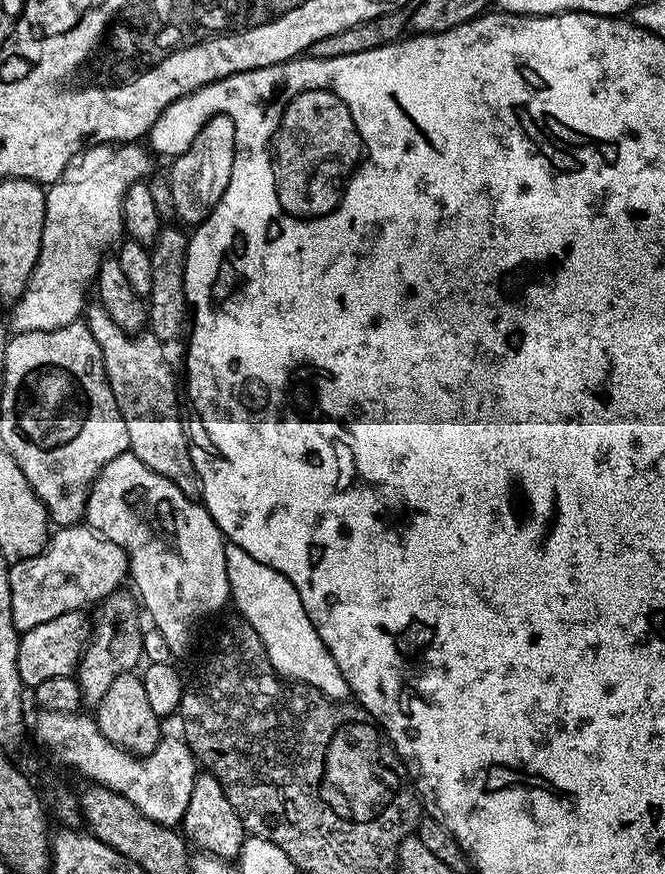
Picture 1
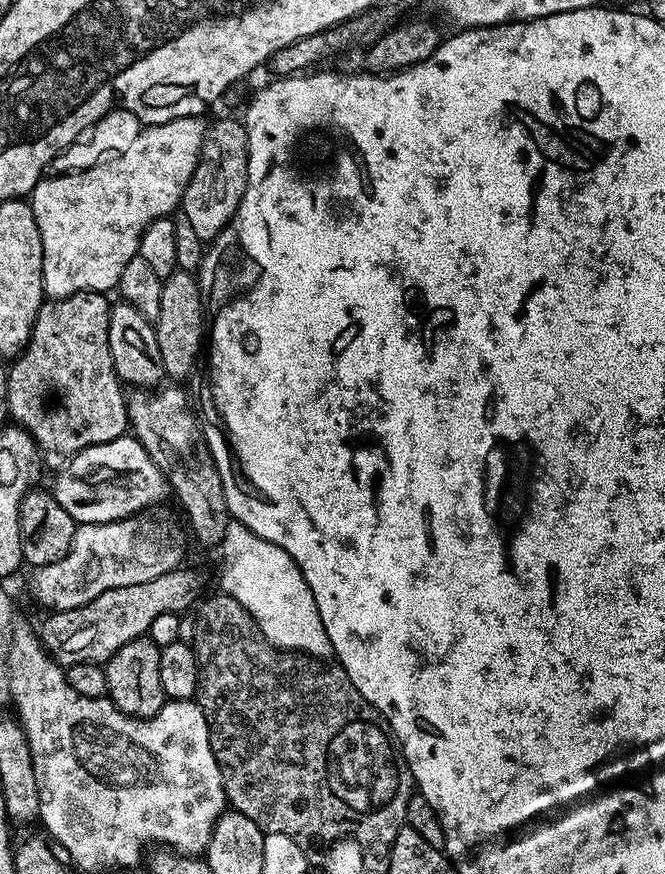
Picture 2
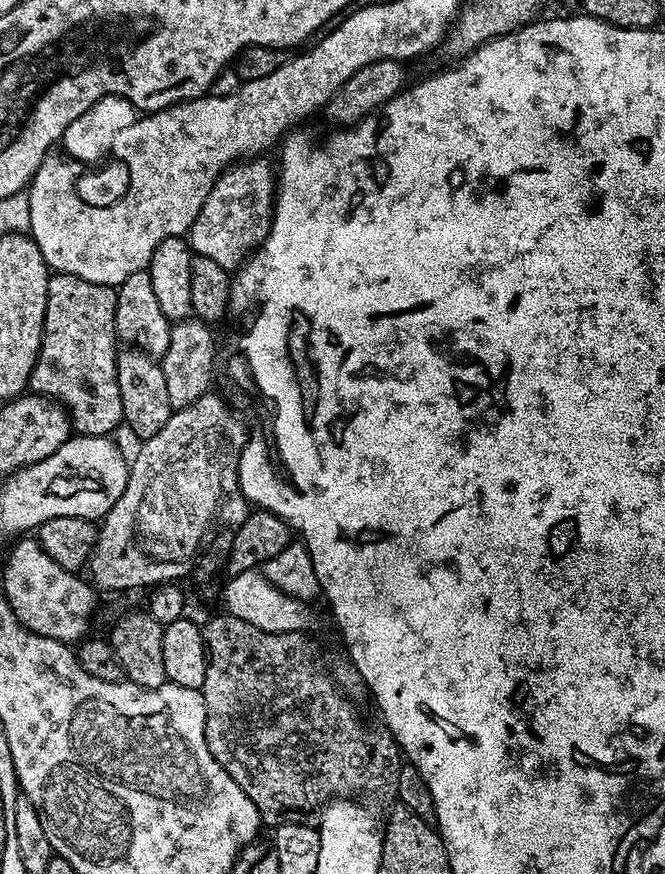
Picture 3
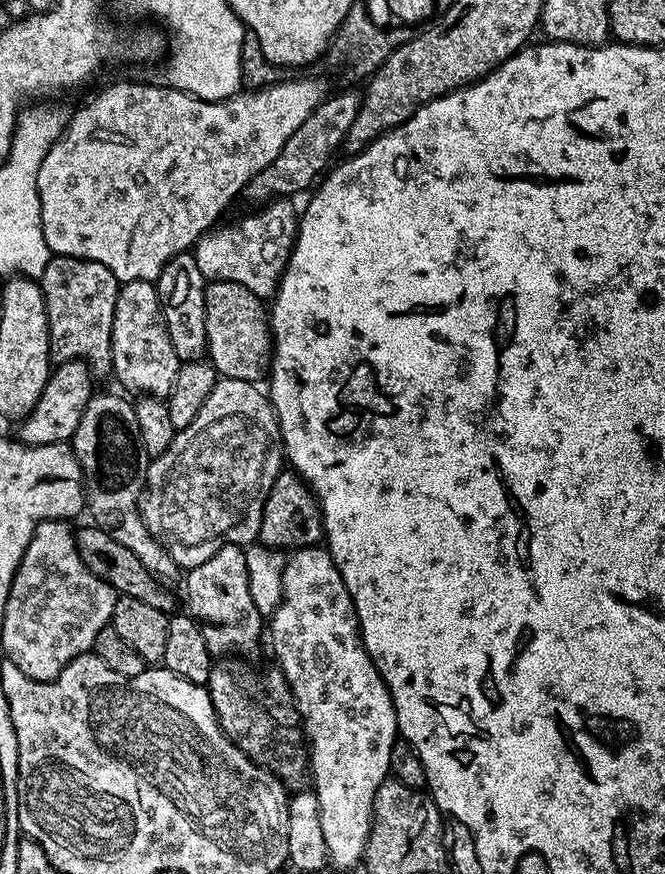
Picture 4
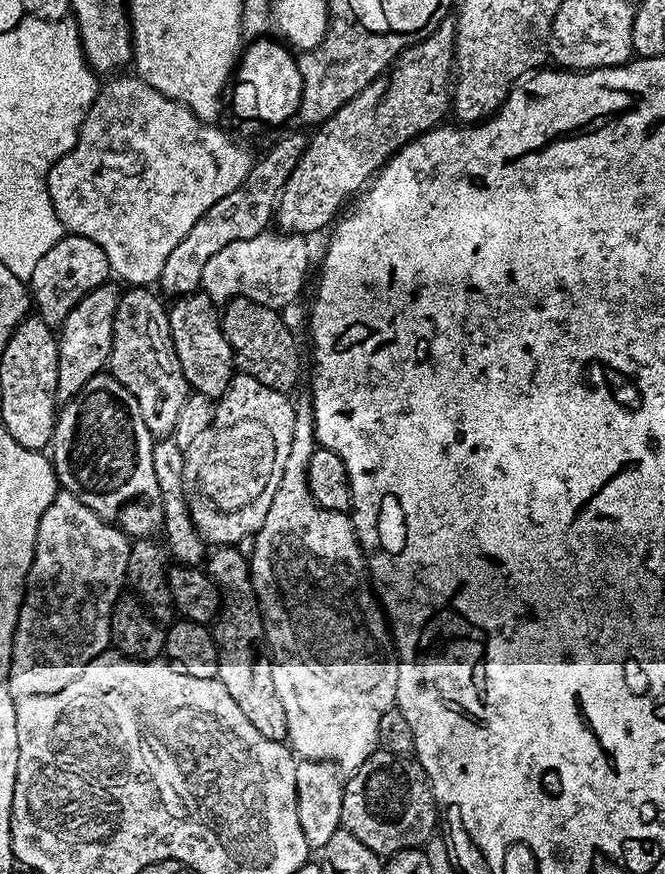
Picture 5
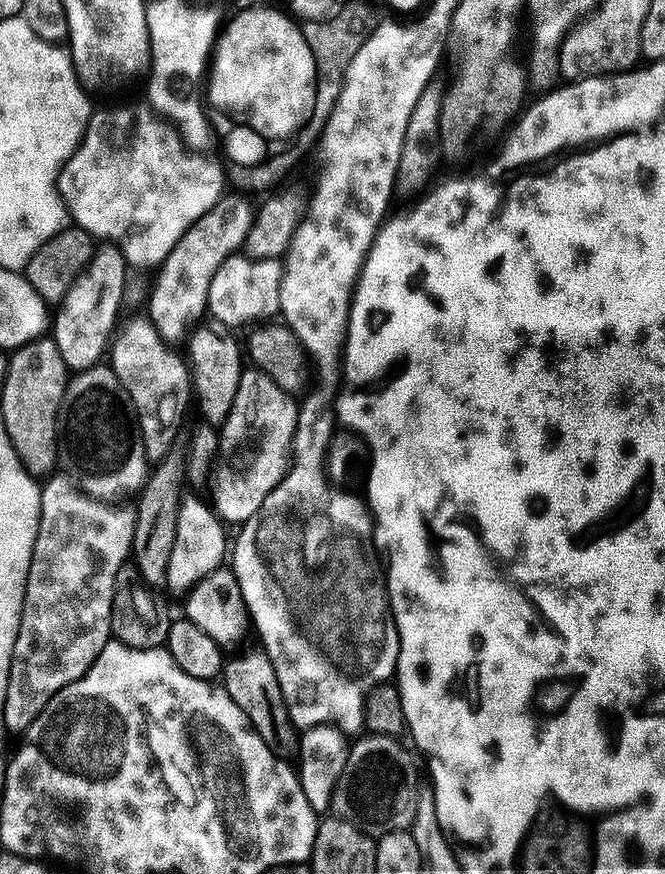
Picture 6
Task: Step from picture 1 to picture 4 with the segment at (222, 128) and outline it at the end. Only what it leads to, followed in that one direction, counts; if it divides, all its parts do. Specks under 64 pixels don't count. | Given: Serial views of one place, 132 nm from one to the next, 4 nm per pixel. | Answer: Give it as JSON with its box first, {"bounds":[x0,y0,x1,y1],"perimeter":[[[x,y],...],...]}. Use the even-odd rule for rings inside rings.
{"bounds":[194,198,298,298],"perimeter":[[[277,198],[265,203],[261,212],[253,216],[244,216],[237,224],[228,224],[225,228],[213,227],[204,233],[194,245],[194,255],[198,262],[198,270],[202,270],[205,281],[225,280],[238,282],[238,286],[246,286],[254,295],[261,298],[272,298],[280,286],[280,280],[288,265],[292,248],[296,245],[296,230],[298,227],[298,211],[288,198]]]}

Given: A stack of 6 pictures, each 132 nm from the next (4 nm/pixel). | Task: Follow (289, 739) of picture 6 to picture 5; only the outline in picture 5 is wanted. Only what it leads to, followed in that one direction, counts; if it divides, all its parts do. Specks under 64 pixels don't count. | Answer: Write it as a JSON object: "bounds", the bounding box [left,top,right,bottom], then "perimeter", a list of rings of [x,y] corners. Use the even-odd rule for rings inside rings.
{"bounds":[206,546,288,742],"perimeter":[[[220,546],[206,560],[207,575],[222,597],[222,607],[215,621],[216,628],[211,629],[220,659],[218,678],[222,686],[226,686],[230,698],[234,698],[234,703],[242,709],[242,714],[246,714],[247,720],[254,722],[254,730],[258,730],[262,738],[284,742],[288,738],[286,710],[282,710],[282,698],[278,698],[274,690],[272,665],[266,662],[264,617],[260,615],[256,587],[252,585],[250,560],[240,550],[236,546]]]}

